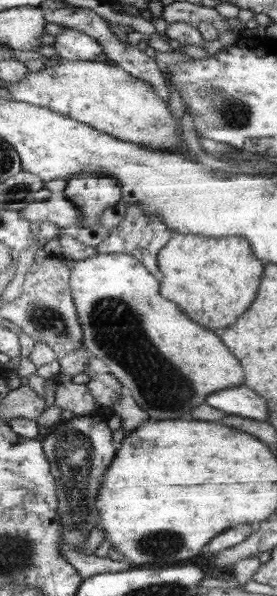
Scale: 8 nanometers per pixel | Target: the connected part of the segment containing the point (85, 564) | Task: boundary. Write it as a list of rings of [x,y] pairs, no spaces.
[[[63,548],[63,558],[75,566],[75,570],[83,576],[83,579],[97,574],[117,573],[132,569],[133,566],[126,560],[113,561],[107,558],[99,558],[94,555],[84,555],[70,548]]]

